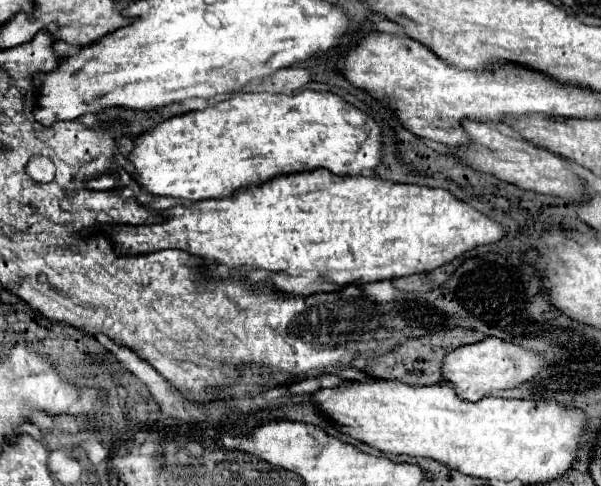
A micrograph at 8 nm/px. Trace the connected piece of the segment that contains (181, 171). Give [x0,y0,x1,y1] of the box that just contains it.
[129,90,383,200]

